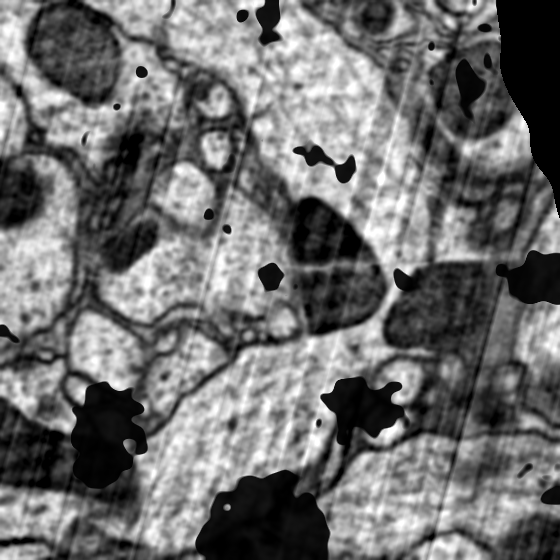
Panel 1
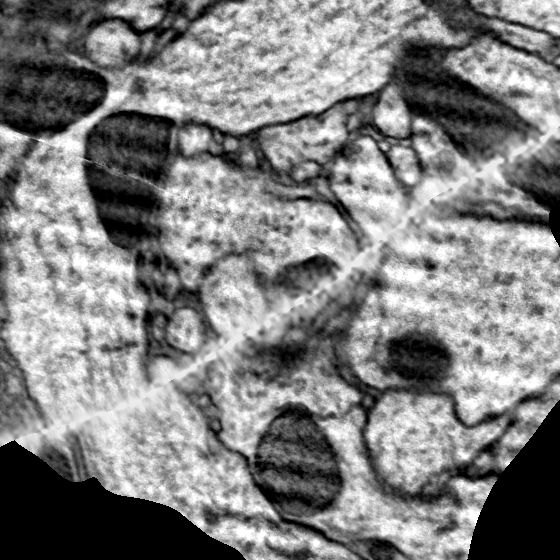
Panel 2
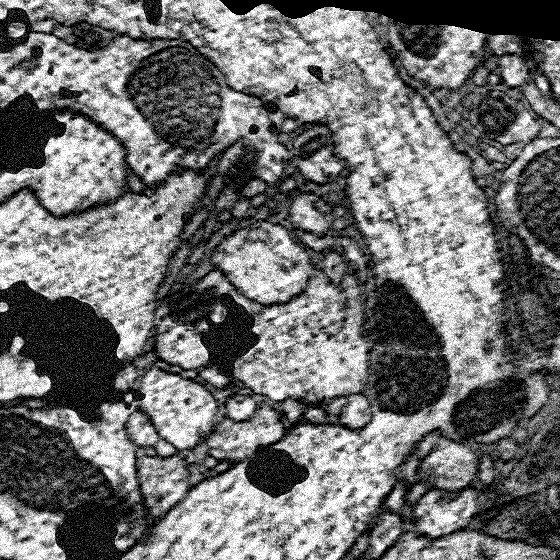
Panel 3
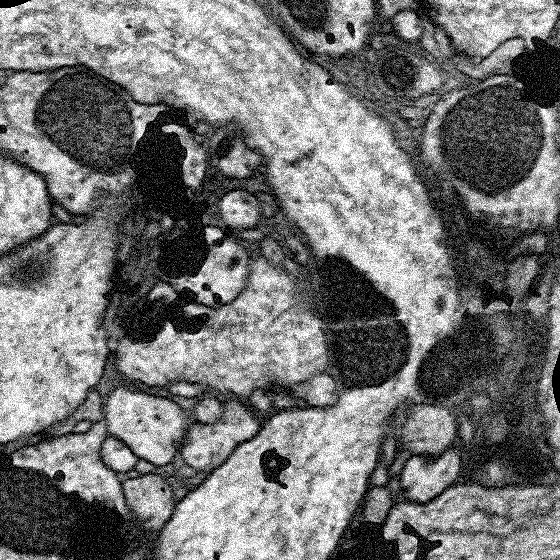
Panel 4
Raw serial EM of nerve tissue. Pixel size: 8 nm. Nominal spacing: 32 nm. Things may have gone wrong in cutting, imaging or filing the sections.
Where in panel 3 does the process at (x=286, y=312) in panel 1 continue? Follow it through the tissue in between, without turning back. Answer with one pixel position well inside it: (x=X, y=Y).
(x=356, y=413)

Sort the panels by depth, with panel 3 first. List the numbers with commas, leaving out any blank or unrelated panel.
3, 4, 2, 1

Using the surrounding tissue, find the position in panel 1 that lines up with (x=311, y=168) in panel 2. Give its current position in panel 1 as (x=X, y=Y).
(x=165, y=347)

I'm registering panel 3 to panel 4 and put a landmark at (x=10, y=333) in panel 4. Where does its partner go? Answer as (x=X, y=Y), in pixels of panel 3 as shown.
(x=60, y=289)

